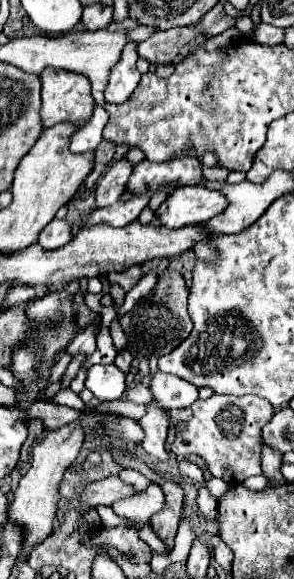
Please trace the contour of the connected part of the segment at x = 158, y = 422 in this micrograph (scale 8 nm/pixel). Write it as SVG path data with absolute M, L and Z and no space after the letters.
M149 403L149 411L145 413L145 417L141 417L141 427L145 431L145 439L143 439L143 449L147 451L147 455L157 457L159 461L167 461L169 455L163 447L165 437L167 437L167 417L165 411L161 411L157 407L157 403Z

